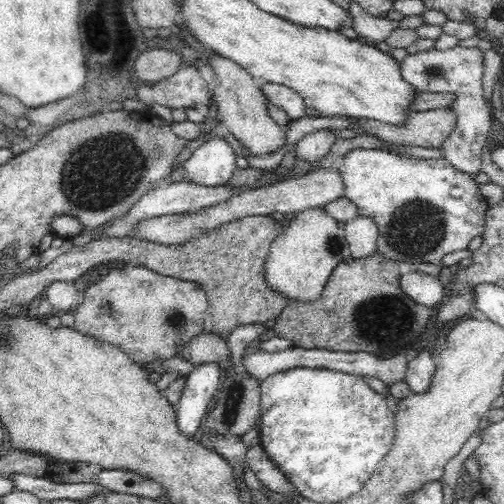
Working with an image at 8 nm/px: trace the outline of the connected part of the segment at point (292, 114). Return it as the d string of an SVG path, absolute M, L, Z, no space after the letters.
M260 83L266 100L286 112L291 121L299 120L306 115L306 106L299 92L280 84Z

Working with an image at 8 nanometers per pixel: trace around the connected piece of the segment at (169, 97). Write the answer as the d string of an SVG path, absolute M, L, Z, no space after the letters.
M186 63L176 71L176 74L170 76L170 78L160 80L158 84L138 83L138 88L135 92L136 100L145 103L148 108L153 104L158 104L169 107L171 110L188 110L188 108L196 108L198 104L209 107L210 99L213 95L213 92L208 89L207 83L203 80L196 66L190 66Z

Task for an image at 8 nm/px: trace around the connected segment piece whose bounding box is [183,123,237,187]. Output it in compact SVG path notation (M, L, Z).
M222 123L221 127L216 127L209 136L208 140L196 148L192 157L185 162L183 166L185 168L185 174L187 174L190 183L194 183L197 186L202 187L214 187L217 185L223 185L228 182L229 178L233 175L236 169L236 154L232 148L228 145L228 142L223 138Z

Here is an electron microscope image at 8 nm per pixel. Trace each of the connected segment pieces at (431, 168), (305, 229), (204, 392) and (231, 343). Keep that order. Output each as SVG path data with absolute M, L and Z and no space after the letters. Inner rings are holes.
M356 148L356 150L350 150L350 152L340 160L339 165L336 165L336 167L345 186L344 197L356 204L358 210L357 216L370 218L376 223L376 227L379 230L376 239L377 252L383 254L387 259L391 259L392 261L399 260L400 262L411 262L412 264L417 264L418 262L436 264L439 263L441 258L446 256L446 254L452 254L457 250L468 248L470 240L476 238L478 235L482 235L486 228L486 212L489 207L487 206L486 199L480 192L479 185L470 175L454 168L454 165L448 159L424 160L408 156L399 156L393 152L386 152L384 150L363 150L362 148Z
M316 206L296 213L294 220L286 223L282 234L277 235L265 258L265 272L272 289L284 293L289 300L315 300L330 278L331 272L351 256L345 232L330 217L325 206Z
M218 362L196 365L186 375L186 386L177 406L181 432L194 436L204 420L212 397L218 394L222 376Z
M244 324L244 326L236 326L230 332L226 339L231 352L229 362L232 372L244 377L250 375L242 363L245 354L244 348L247 343L253 341L265 329L264 324Z

